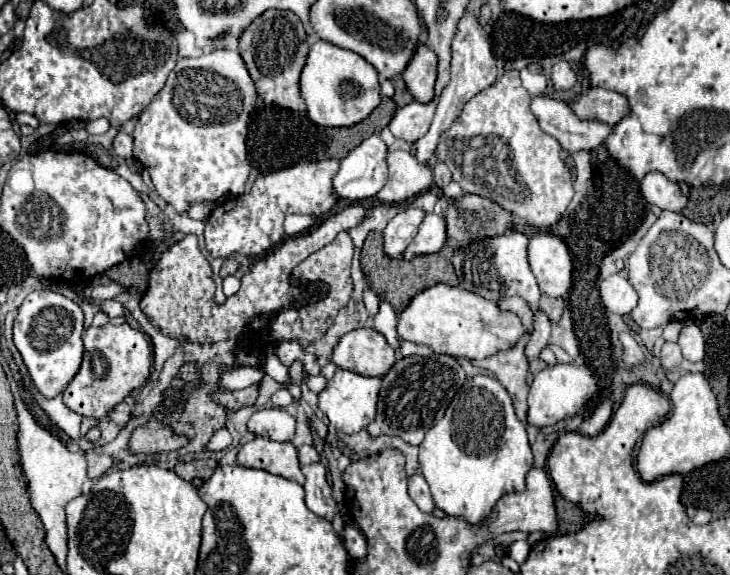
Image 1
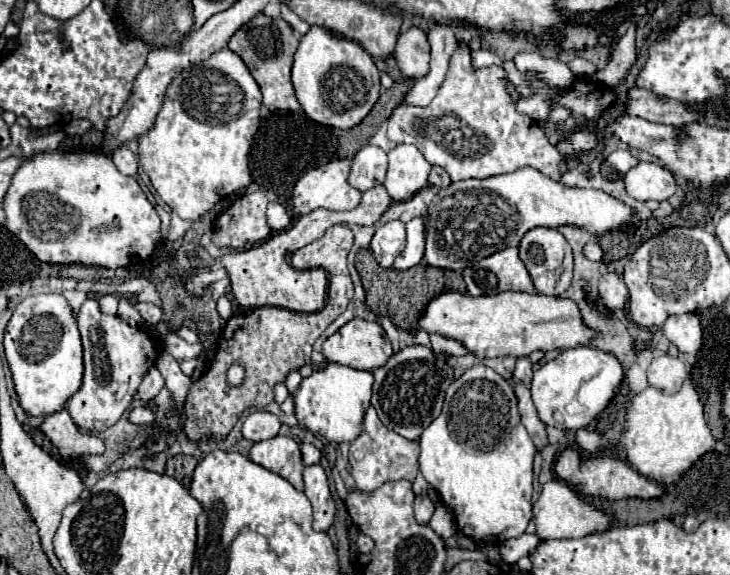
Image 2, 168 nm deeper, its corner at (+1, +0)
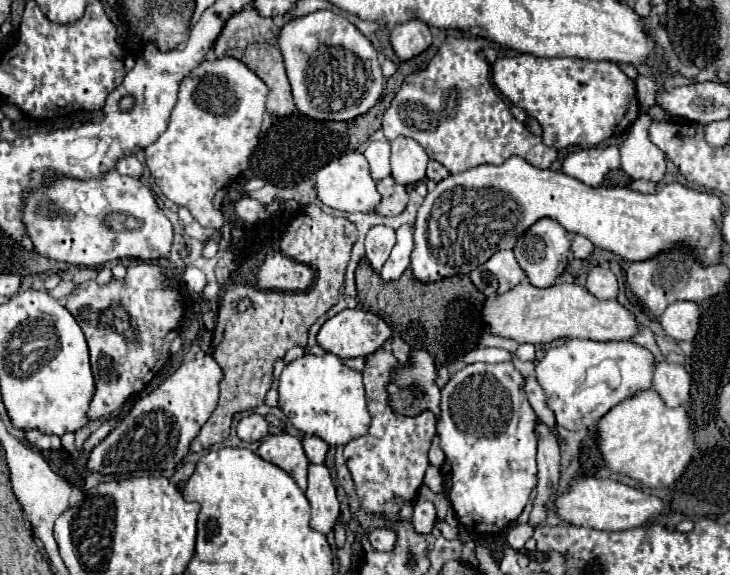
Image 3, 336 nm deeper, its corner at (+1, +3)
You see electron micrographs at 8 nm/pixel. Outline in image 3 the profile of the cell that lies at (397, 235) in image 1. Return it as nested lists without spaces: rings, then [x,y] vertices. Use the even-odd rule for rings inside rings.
[[[373,226],[365,236],[365,250],[367,260],[375,270],[381,270],[381,266],[387,262],[391,248],[395,246],[395,230],[389,226]]]

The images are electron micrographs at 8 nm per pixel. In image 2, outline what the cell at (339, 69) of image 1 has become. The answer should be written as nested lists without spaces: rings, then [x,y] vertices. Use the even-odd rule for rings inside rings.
[[[313,25],[299,41],[293,57],[291,81],[303,111],[313,121],[337,129],[359,125],[373,109],[381,91],[379,71],[371,55],[357,41],[319,25]]]

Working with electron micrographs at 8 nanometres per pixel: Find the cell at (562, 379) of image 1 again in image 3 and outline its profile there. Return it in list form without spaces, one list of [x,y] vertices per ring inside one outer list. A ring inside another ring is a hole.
[[[565,340],[563,346],[547,350],[535,368],[537,380],[545,392],[547,406],[555,414],[557,426],[565,430],[583,430],[603,418],[615,404],[639,390],[651,388],[653,356],[633,342],[595,342]]]

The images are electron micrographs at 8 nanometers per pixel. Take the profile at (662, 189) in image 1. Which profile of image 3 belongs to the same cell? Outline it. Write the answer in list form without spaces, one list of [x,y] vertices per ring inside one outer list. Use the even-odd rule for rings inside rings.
[[[641,114],[631,130],[625,134],[621,144],[621,170],[629,174],[633,180],[649,180],[659,184],[665,178],[665,156],[663,152],[649,140],[647,128],[651,118]]]

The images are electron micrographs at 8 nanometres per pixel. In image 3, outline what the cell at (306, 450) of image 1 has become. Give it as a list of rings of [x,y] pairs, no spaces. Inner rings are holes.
[[[317,436],[305,438],[305,440],[303,440],[303,448],[305,448],[305,454],[307,454],[309,462],[313,462],[313,464],[323,464],[325,454],[327,454],[327,444],[325,444],[321,438],[317,438]]]

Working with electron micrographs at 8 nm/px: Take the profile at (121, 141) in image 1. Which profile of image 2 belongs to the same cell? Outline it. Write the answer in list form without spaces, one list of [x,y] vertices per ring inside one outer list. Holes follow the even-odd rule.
[[[127,147],[117,149],[111,159],[123,175],[137,175],[137,157]]]

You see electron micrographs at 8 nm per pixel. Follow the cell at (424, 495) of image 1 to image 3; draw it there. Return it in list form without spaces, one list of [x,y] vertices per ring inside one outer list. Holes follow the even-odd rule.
[[[415,502],[415,512],[413,512],[413,526],[421,534],[429,534],[433,524],[435,524],[435,506],[431,502]]]

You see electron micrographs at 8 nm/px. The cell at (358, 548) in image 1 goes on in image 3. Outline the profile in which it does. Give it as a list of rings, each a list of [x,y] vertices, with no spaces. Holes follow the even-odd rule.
[[[377,528],[377,530],[371,530],[367,534],[367,540],[369,540],[369,544],[375,550],[393,550],[393,546],[395,546],[395,532],[387,530],[387,528]]]

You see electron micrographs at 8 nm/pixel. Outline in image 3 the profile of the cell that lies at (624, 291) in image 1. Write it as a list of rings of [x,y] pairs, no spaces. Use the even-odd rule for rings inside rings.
[[[593,268],[587,276],[587,290],[599,300],[615,300],[619,294],[619,284],[609,268]]]

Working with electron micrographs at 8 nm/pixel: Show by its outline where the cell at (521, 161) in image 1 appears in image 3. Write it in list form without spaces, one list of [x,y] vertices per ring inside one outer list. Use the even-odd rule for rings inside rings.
[[[449,36],[427,64],[425,70],[413,72],[405,78],[401,90],[391,100],[391,106],[383,114],[383,132],[387,140],[407,136],[417,140],[429,158],[441,162],[451,174],[465,172],[481,164],[503,164],[511,156],[521,156],[537,168],[549,168],[557,160],[557,150],[543,144],[541,136],[529,132],[523,122],[517,122],[507,102],[491,82],[491,66],[479,54],[477,40],[463,36]]]

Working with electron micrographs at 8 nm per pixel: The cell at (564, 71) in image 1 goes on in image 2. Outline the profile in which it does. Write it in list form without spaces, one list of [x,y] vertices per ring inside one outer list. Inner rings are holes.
[[[575,57],[573,61],[569,61],[569,67],[571,67],[573,75],[593,75],[597,71],[595,65],[583,57]]]

